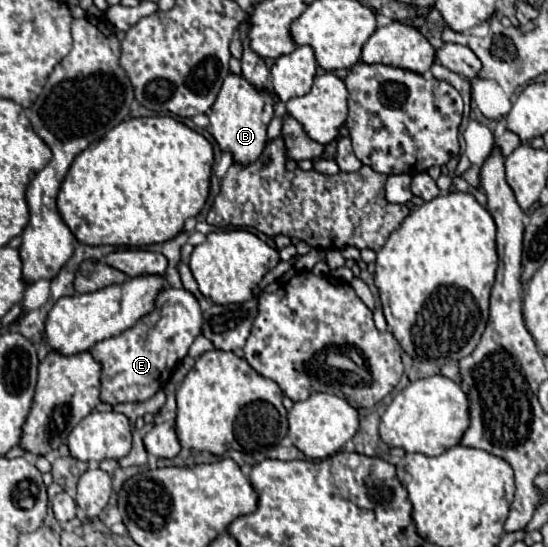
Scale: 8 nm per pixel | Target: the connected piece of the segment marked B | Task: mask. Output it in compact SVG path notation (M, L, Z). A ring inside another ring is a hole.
M228 74L214 106L208 112L210 122L208 122L206 130L214 136L218 148L222 152L230 152L232 160L236 164L248 166L248 164L256 162L266 148L266 128L268 128L270 120L274 118L272 104L274 104L274 96L270 92L256 90L242 76Z

